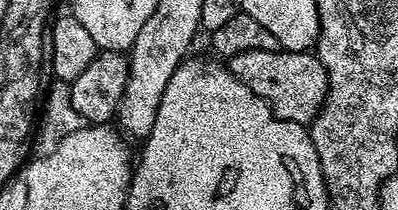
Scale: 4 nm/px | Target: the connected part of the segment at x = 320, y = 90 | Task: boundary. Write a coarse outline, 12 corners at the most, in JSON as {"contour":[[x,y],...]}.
{"contour":[[241,51],[230,76],[310,126],[327,97],[311,51]]}

